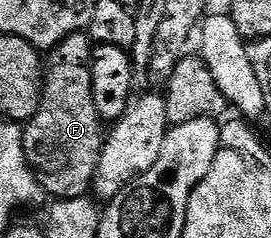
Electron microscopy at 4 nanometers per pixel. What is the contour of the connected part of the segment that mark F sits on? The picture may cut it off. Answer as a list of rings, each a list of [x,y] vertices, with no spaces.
[[[87,33],[72,34],[47,55],[44,72],[44,97],[40,99],[38,112],[23,127],[24,151],[33,174],[40,182],[45,195],[53,199],[82,198],[91,191],[94,172],[98,168],[102,149],[102,123],[94,108],[92,95],[92,51],[94,43]]]

